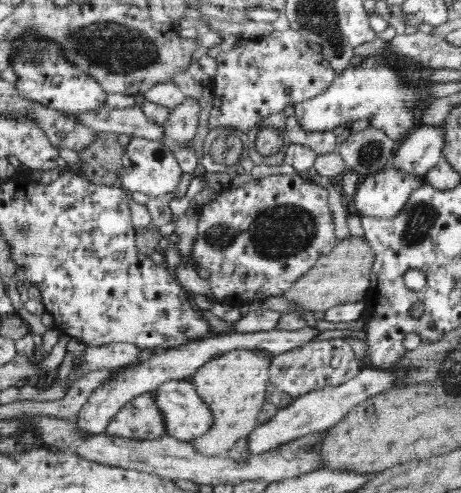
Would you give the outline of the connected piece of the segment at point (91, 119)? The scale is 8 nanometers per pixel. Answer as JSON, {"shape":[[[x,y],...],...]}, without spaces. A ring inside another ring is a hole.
{"shape":[[[106,103],[94,110],[78,113],[76,119],[95,132],[125,134],[160,141],[164,136],[162,125],[149,121],[142,106],[115,109]]]}

